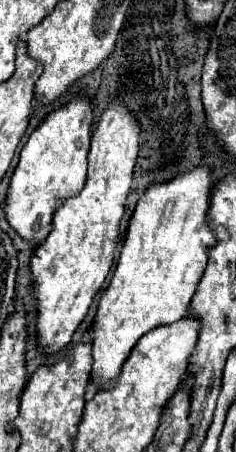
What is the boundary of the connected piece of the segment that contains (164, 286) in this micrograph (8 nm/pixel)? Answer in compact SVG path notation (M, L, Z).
M198 166L166 184L150 186L130 218L126 240L114 276L102 292L92 322L92 376L100 388L118 380L134 344L152 328L168 326L186 316L200 276L206 268L208 246L214 244L206 214L210 208L210 170Z

